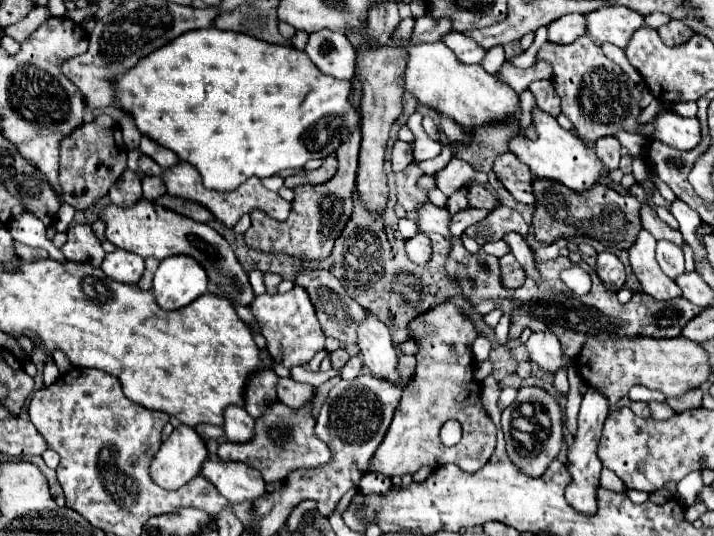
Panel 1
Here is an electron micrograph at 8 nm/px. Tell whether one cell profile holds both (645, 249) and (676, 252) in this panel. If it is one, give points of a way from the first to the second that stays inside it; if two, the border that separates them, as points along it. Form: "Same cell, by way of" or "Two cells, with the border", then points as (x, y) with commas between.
Two cells, with the border (656, 240), (656, 258), (659, 262), (659, 267), (661, 267), (663, 273), (665, 273), (667, 277), (670, 277), (671, 279), (675, 280)

